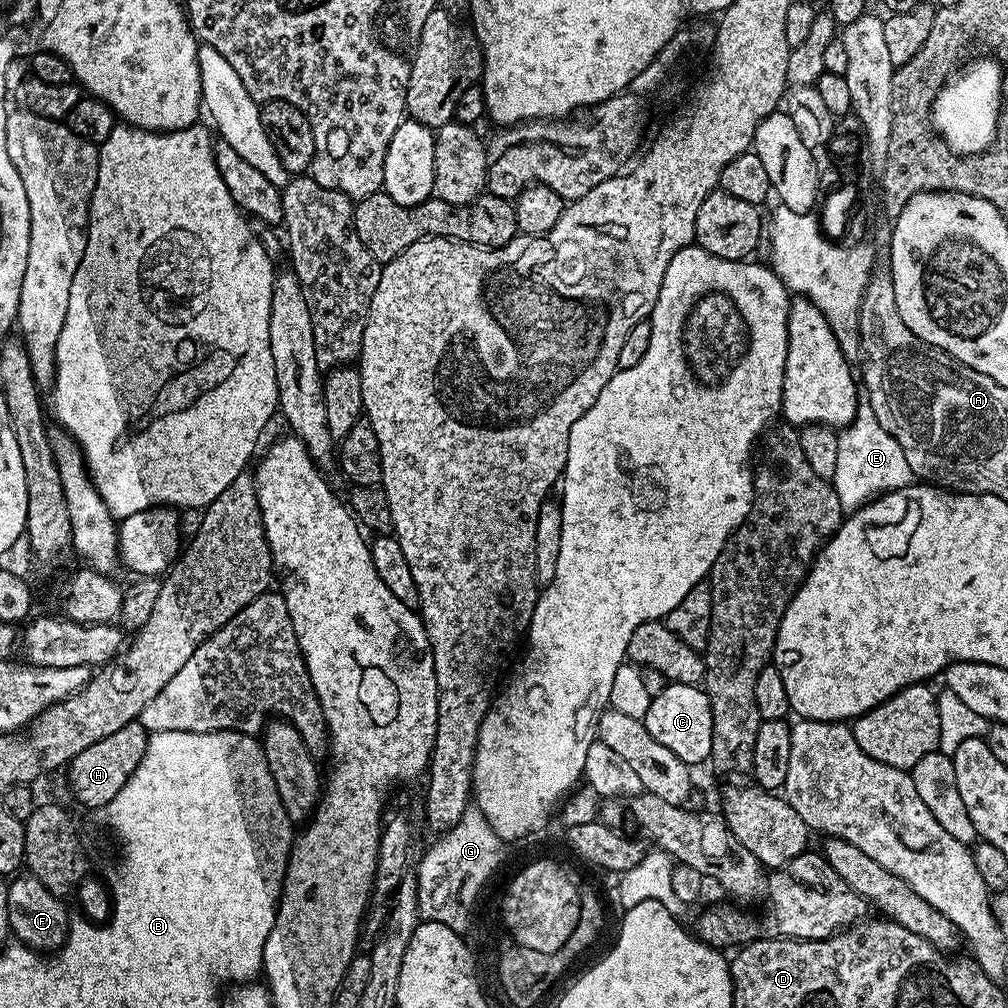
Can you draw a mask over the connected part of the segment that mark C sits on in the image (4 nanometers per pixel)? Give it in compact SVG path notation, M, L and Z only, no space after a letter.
M669 682L662 694L652 697L650 710L646 710L644 719L646 730L654 742L662 742L666 750L678 754L682 762L697 766L709 759L712 754L712 711L708 695L703 687L694 684L673 684Z

